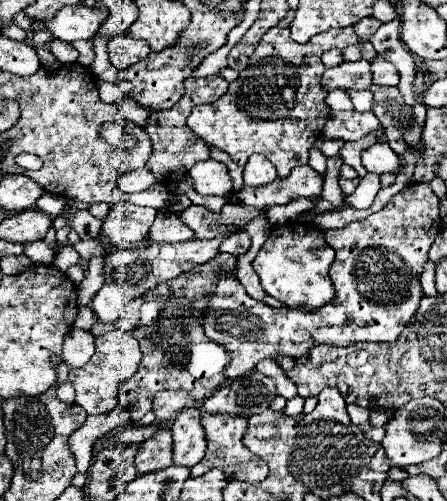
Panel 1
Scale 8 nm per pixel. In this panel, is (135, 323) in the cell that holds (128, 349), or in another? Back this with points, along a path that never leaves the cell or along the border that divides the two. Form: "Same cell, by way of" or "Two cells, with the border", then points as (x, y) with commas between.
Two cells, with the border (112, 329), (130, 332), (139, 342), (142, 352), (141, 364), (139, 364), (135, 375), (125, 380), (119, 386), (118, 407)

